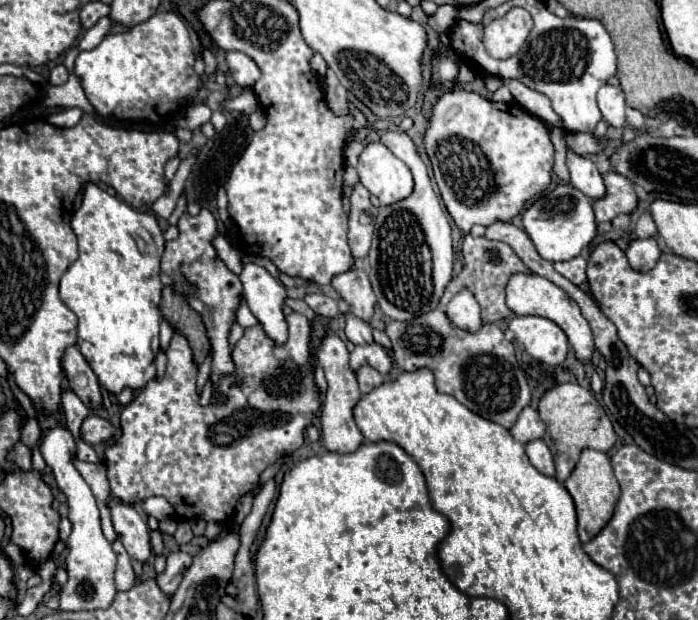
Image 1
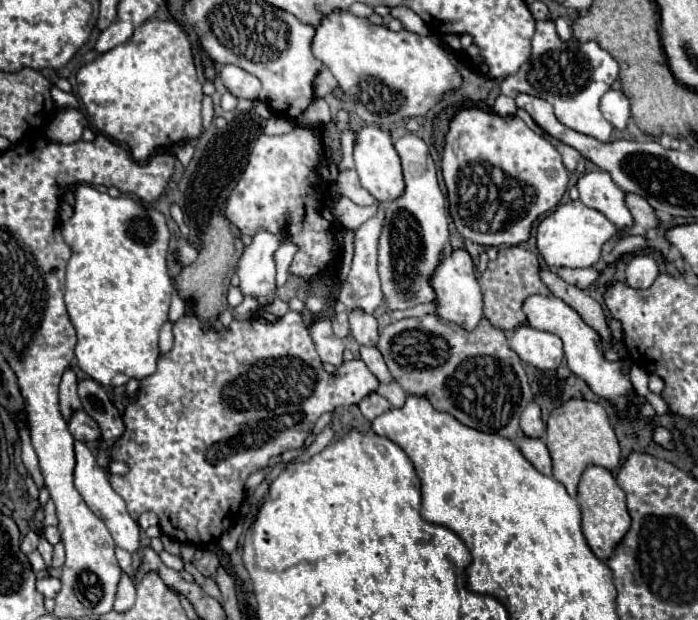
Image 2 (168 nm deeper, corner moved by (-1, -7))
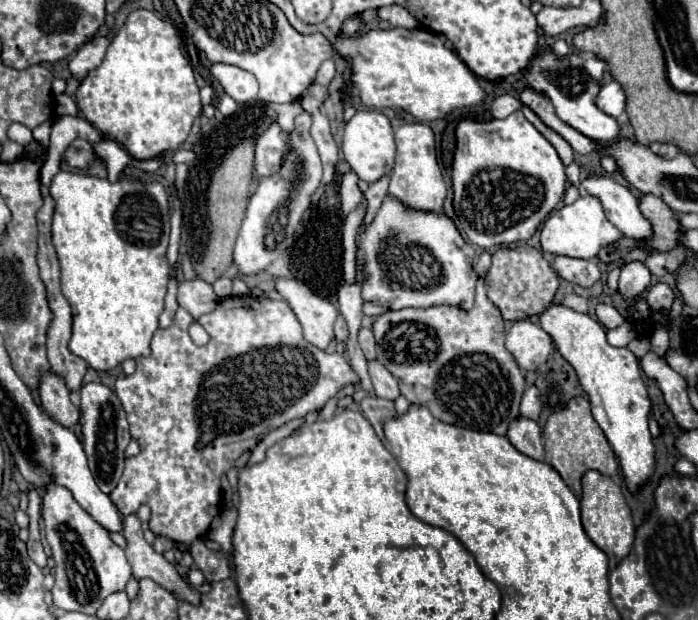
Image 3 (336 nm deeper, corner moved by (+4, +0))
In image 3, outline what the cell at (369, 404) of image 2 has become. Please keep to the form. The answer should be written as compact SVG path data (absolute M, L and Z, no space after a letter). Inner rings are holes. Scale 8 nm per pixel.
M364 397L364 399L360 401L360 409L362 409L364 417L372 423L376 435L378 435L382 441L386 441L382 427L384 427L384 421L396 417L394 403L388 403L386 399L380 399L380 397L374 397L374 399L372 399L372 397Z

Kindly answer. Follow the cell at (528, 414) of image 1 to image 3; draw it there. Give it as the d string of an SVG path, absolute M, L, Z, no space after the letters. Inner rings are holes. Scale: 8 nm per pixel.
M530 385L524 391L522 405L520 405L520 415L528 417L528 419L538 419L538 415L540 415L540 391L538 391L536 385Z

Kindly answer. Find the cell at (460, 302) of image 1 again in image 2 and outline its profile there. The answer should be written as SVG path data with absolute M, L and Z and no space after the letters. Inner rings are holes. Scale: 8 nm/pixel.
M455 250L443 258L441 266L437 268L437 274L433 276L433 288L437 290L437 300L439 300L437 314L441 318L455 322L469 332L477 328L479 320L483 318L483 314L481 314L483 300L481 300L481 290L479 290L477 276L475 276L473 260L465 250Z

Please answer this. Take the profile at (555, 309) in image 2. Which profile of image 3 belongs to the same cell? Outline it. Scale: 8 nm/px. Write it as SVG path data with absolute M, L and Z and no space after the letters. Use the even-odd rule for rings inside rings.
M550 305L540 315L540 327L554 339L562 357L574 367L578 381L590 399L592 415L618 457L626 487L636 493L656 469L656 449L648 429L650 397L642 381L636 355L626 347L612 347L598 321L564 305Z

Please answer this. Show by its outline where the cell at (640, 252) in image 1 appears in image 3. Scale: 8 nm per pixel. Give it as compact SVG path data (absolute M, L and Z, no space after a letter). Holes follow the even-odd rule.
M632 261L622 267L618 291L624 299L636 299L650 287L650 271L642 261Z

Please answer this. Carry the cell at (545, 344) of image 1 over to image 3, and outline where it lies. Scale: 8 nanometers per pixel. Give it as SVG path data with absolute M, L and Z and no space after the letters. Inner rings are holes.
M528 319L516 321L516 323L512 325L512 329L508 331L508 335L506 335L506 349L514 355L518 367L520 367L522 371L536 371L542 363L546 363L548 355L552 353L552 337L550 337L540 325L532 323L532 321L528 321Z

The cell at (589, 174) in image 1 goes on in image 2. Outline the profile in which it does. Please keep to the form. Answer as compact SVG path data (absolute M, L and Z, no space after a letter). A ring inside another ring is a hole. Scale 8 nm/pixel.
M593 170L579 176L577 190L579 190L579 200L585 206L599 210L615 226L625 228L633 224L629 208L623 202L625 192L611 180L611 176L605 170Z

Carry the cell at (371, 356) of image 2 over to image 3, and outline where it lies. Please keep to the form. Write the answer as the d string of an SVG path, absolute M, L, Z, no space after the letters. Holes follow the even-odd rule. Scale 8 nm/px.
M370 361L368 365L372 383L374 383L374 391L376 397L388 399L388 401L396 401L400 397L400 389L398 389L398 381L394 379L394 375L378 361Z

